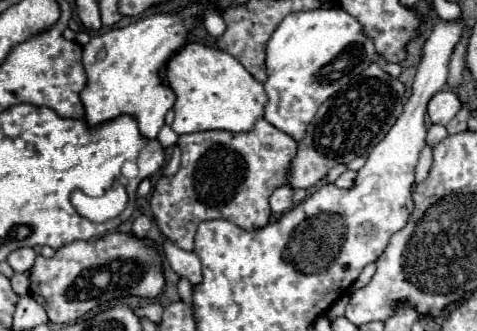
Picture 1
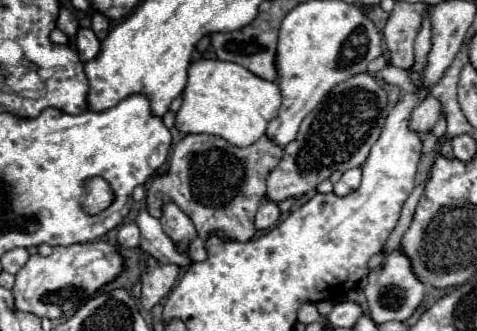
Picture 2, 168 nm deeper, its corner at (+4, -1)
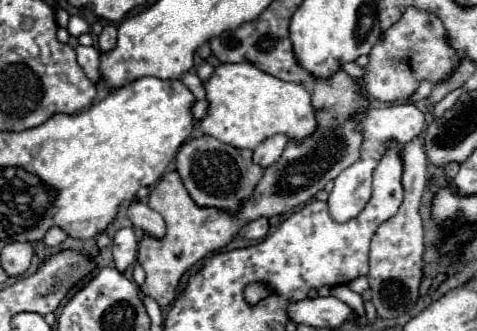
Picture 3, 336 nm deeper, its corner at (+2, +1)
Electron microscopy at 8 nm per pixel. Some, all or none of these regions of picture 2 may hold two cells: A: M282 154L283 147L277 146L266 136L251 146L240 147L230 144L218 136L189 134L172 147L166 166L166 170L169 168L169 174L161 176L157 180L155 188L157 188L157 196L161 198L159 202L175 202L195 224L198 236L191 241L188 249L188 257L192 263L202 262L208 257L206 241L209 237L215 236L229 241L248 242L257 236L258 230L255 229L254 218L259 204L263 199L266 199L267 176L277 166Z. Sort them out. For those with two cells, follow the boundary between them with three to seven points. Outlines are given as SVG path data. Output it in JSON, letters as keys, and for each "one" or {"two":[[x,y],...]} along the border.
{"A":"one"}

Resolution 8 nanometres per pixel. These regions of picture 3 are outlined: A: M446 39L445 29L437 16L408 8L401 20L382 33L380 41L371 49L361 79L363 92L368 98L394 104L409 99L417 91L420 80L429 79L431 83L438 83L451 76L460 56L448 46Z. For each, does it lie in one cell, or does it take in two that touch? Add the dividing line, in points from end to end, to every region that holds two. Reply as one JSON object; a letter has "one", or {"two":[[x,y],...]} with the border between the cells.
{"A":"one"}

